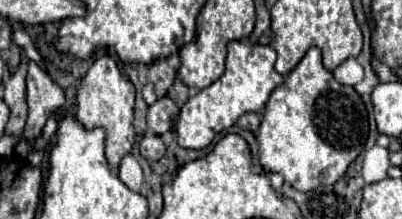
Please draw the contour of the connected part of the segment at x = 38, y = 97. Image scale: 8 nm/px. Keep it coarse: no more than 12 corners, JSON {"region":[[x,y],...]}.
{"region":[[29,60],[25,138],[65,104],[63,88]]}

